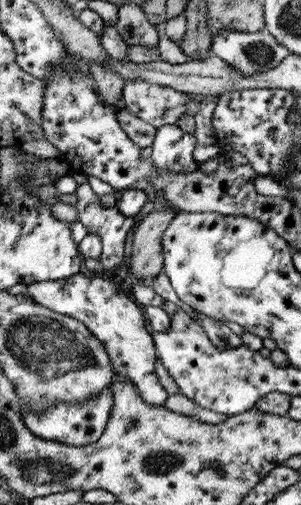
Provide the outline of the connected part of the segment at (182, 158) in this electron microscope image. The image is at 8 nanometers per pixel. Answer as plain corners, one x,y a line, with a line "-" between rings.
165,124
156,128
149,160
161,171
192,173
199,170
199,163
192,157
195,145
193,134
176,124

